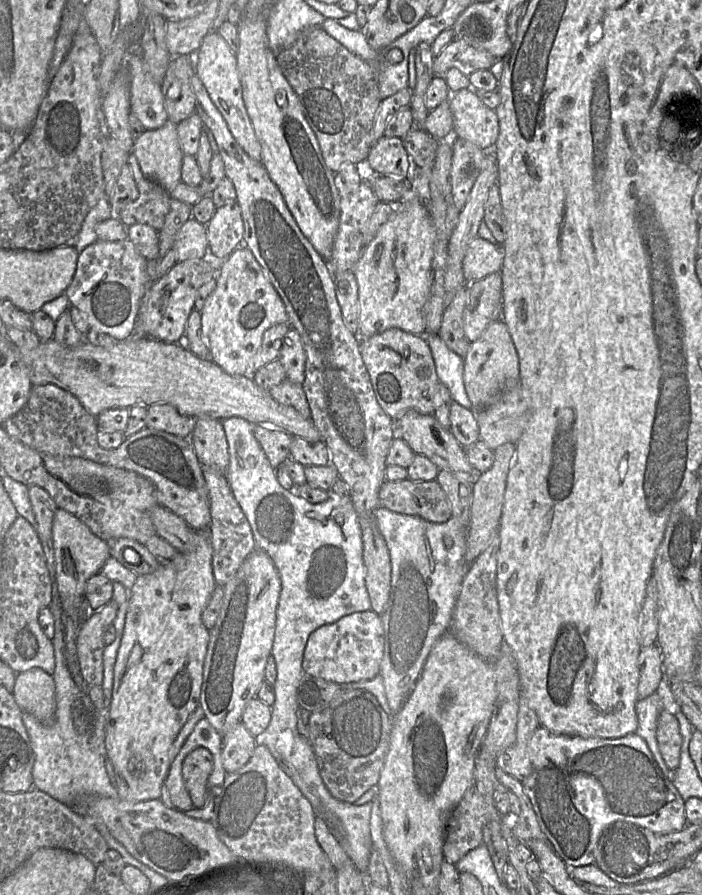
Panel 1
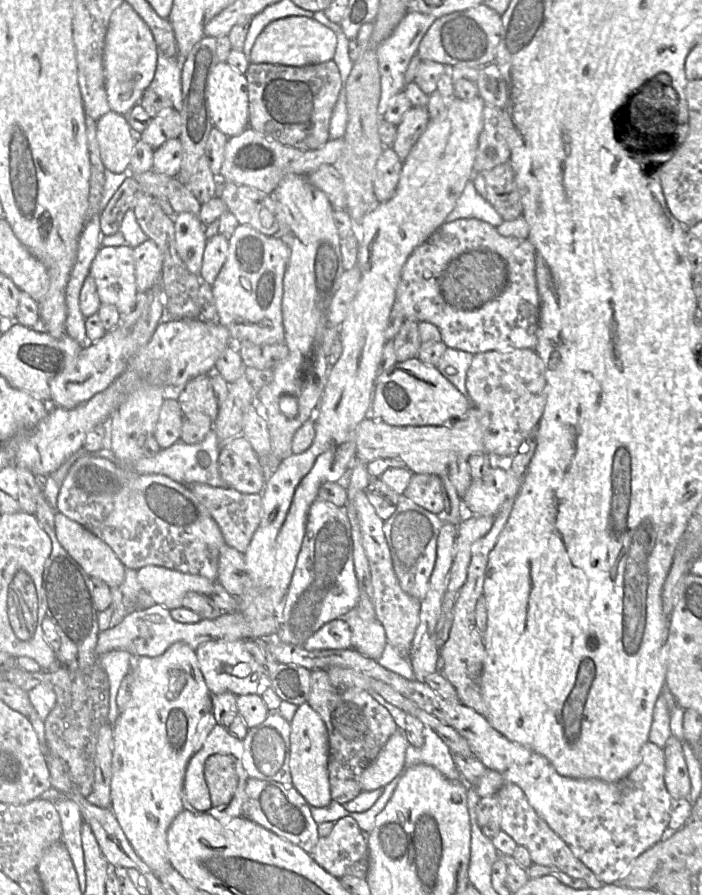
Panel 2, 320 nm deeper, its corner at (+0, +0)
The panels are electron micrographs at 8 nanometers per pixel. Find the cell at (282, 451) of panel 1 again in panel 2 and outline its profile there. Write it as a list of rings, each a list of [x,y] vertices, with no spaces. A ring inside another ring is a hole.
[[[243,435],[222,445],[218,467],[229,488],[244,494],[262,493],[267,478],[258,455]]]

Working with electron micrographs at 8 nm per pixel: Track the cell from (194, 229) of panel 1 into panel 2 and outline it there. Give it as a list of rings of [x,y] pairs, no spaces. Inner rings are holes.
[[[148,238],[133,248],[137,291],[147,292],[161,277],[163,255],[156,243]]]

